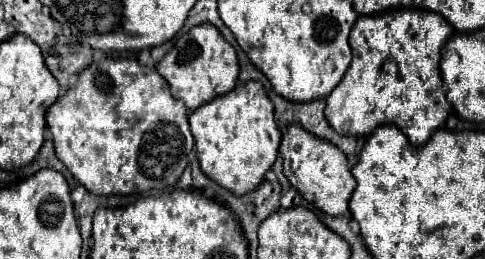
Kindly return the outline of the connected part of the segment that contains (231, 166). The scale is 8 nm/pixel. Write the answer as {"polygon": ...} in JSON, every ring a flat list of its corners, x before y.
{"polygon":[[260,82,238,84,232,92,220,98,214,98,212,102,206,102,204,106,196,108,190,114,190,130,196,140,196,152,198,152,198,162,200,162,202,172,236,196,244,196,246,192,256,190,256,186,260,186,260,182,264,180,264,174,276,162,278,148,282,142,282,134,272,114,272,102,264,94,264,88,260,86]]}

